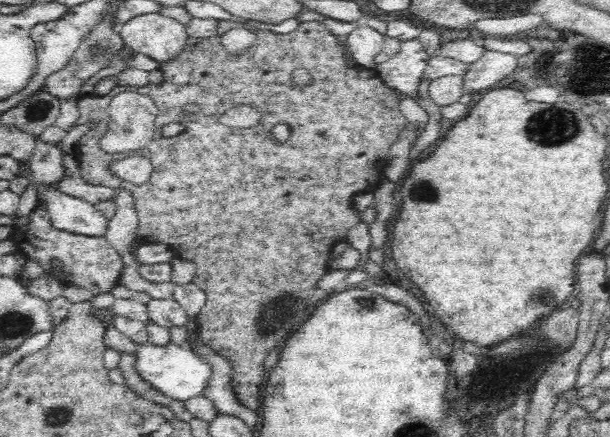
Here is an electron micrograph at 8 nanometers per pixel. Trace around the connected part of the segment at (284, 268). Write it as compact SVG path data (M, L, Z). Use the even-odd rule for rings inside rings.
M220 20L217 29L218 35L215 37L208 37L201 41L196 41L194 37L189 37L186 45L184 45L184 49L179 52L175 59L161 64L160 69L164 77L162 84L152 84L150 82L145 87L134 88L134 91L137 93L145 94L152 98L155 106L158 108L153 140L146 147L134 152L135 155L144 156L152 160L153 171L148 182L145 182L144 185L135 185L116 176L114 172L110 172L110 163L114 163L116 158L126 157L130 154L111 155L106 153L99 144L101 137L109 131L109 103L112 102L112 99L116 95L128 91L130 86L121 88L115 86L105 97L96 97L90 94L80 96L78 109L81 115L78 123L87 125L91 122L96 122L96 127L89 129L81 137L79 143L76 145L75 154L78 160L80 175L87 183L91 185L106 185L114 190L126 189L135 198L134 207L138 212L139 222L135 233L136 241L132 245L132 252L133 247L138 242L141 242L141 245L146 245L146 243L163 243L178 257L195 263L196 271L193 282L206 294L204 307L202 307L198 315L195 315L199 337L216 353L219 353L220 357L226 358L231 363L233 369L231 386L240 403L252 411L258 411L263 394L262 388L268 376L267 370L264 369L264 361L266 361L268 353L274 351L282 339L289 338L294 329L298 329L302 325L304 311L309 309L307 303L310 300L316 301L316 299L321 299L323 301L330 295L330 293L317 287L318 281L329 271L325 262L330 260L330 253L336 245L337 239L340 236L345 237L348 231L361 220L359 211L352 208L352 199L358 194L362 194L362 191L368 191L368 187L372 187L372 189L376 187L376 184L372 183L368 183L368 185L366 183L364 185L362 183L356 185L354 183L354 175L356 175L356 181L360 181L362 175L368 175L368 173L372 175L374 167L380 165L382 168L390 147L392 147L395 141L398 141L398 138L402 135L402 131L406 129L408 122L399 108L399 102L402 101L402 94L392 88L388 88L376 71L364 68L364 66L359 65L356 61L352 64L346 58L346 51L349 50L346 47L346 43L340 43L337 36L330 33L323 23L319 21L301 22L295 31L288 34L278 34L273 31L258 29L256 31L257 40L249 49L246 49L242 54L232 54L223 47L220 39L223 33L238 27L241 27L241 25L236 23L236 21ZM296 69L306 69L312 75L313 85L306 88L298 88L292 82L292 73ZM190 103L199 105L200 112L192 115L184 114L184 105ZM240 104L256 107L263 114L259 125L250 127L249 129L233 129L219 122L219 119L226 111L230 111L230 109L234 109L233 107ZM170 123L182 124L186 128L184 129L184 133L180 133L180 135L174 137L164 137L163 127ZM278 124L286 124L291 128L291 136L285 142L279 142L272 134L272 130Z

